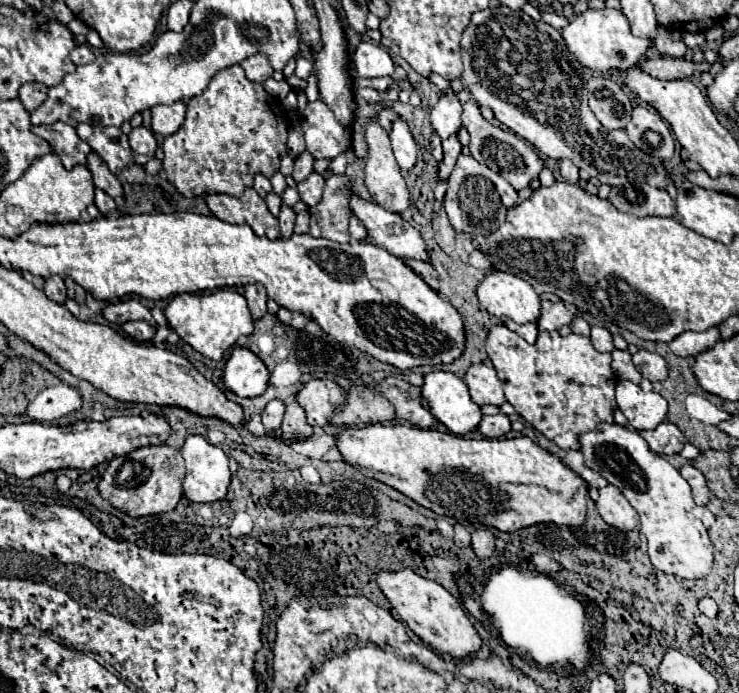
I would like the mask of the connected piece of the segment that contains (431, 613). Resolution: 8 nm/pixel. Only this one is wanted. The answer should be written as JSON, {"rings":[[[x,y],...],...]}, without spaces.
{"rings":[[[407,568],[401,572],[379,572],[377,582],[403,622],[407,622],[407,626],[431,648],[453,658],[465,658],[481,648],[483,640],[467,618],[463,606],[435,580],[427,580]]]}

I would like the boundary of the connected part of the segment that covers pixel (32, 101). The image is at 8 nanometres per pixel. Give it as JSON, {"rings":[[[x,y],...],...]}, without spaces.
{"rings":[[[23,84],[19,88],[17,98],[21,100],[21,104],[27,112],[33,112],[41,104],[41,100],[45,100],[45,92],[47,92],[47,86],[43,86],[43,84]]]}

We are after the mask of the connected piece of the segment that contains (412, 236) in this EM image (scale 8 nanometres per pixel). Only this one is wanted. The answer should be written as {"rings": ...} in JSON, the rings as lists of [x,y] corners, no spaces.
{"rings":[[[355,192],[349,196],[349,210],[365,224],[373,242],[389,254],[403,260],[409,258],[429,262],[429,250],[423,236],[399,214],[385,212],[381,206],[371,200],[363,200]]]}

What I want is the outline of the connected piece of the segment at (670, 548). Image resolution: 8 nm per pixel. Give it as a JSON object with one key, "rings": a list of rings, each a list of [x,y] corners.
{"rings":[[[599,424],[597,430],[583,434],[579,440],[581,440],[581,454],[585,456],[585,466],[599,472],[609,484],[617,486],[625,494],[625,498],[631,502],[631,506],[639,512],[639,516],[641,516],[639,532],[645,534],[645,538],[647,538],[647,552],[649,552],[651,564],[657,570],[679,576],[679,578],[689,578],[689,580],[705,578],[713,568],[713,546],[711,546],[707,528],[693,514],[695,502],[691,496],[691,488],[689,488],[687,480],[679,474],[679,470],[673,468],[663,456],[655,454],[645,444],[645,440],[639,436],[639,432],[629,426]]]}

